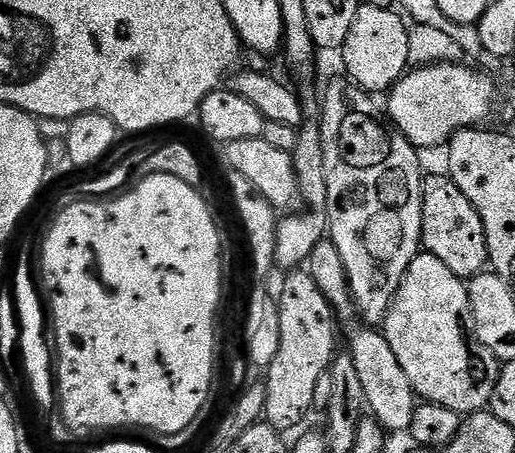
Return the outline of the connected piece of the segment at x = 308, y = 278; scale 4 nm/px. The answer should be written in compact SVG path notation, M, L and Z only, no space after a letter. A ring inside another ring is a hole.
M295 268L283 282L283 291L278 291L279 315L281 316L281 348L277 348L277 356L273 356L273 364L266 367L267 409L265 418L270 425L280 432L288 432L307 413L313 410L313 392L317 389L317 380L328 373L337 353L335 347L335 314L331 301L317 288L317 280L313 280L310 269Z

